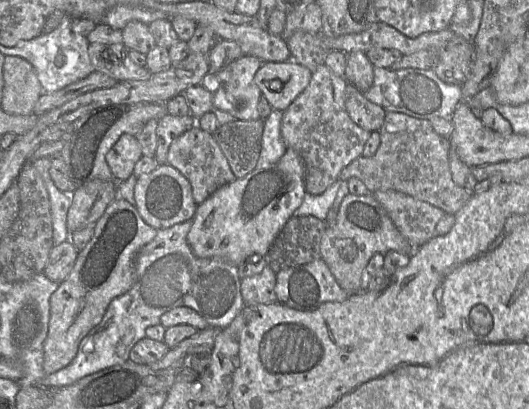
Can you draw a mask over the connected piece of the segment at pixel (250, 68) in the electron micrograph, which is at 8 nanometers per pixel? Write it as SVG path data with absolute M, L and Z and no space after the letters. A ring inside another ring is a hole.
M243 55L216 72L219 88L213 93L215 109L230 113L235 119L260 119L258 102L261 91L254 81L255 73L263 62Z

